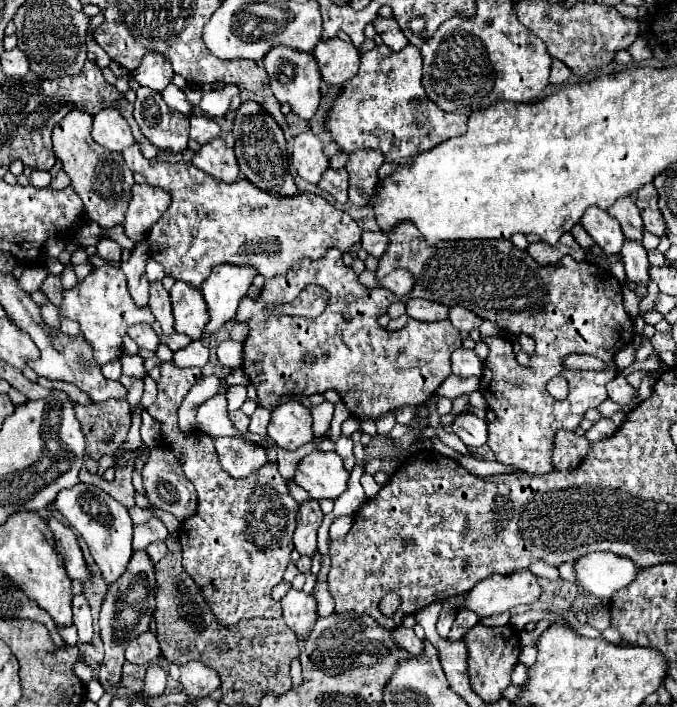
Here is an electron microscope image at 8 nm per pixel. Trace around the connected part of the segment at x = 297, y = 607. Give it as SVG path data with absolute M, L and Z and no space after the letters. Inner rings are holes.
M288 590L286 596L280 600L284 610L286 624L296 632L298 638L308 636L314 620L316 620L316 600L310 594L304 594L302 590Z

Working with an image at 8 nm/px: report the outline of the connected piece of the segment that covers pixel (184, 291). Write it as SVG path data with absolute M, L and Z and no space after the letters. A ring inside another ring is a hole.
M178 280L170 290L170 298L172 298L172 308L174 308L176 332L186 334L190 340L202 340L206 324L210 320L202 292Z

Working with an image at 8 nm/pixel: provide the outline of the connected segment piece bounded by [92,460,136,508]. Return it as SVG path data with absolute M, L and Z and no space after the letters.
M128 460L126 464L120 464L116 468L116 478L114 482L106 482L100 476L94 476L94 486L102 488L104 492L108 492L112 498L116 498L118 502L122 502L126 508L134 506L134 486L132 486L132 470L134 470L134 460Z

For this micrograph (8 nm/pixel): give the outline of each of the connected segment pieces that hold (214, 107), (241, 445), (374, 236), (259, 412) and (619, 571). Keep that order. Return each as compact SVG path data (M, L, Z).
M228 84L224 86L222 90L212 90L212 92L206 92L202 96L202 102L200 102L200 108L212 116L212 118L224 118L226 112L230 110L230 102L232 98L240 94L240 88L234 86L234 84Z
M214 438L214 446L222 468L234 478L246 478L268 462L266 448L250 446L242 438Z
M364 232L362 234L362 248L370 254L370 256L376 256L376 258L382 258L386 248L388 248L390 240L388 240L388 234L382 234L382 232Z
M256 408L256 412L250 416L250 432L254 432L254 434L266 434L268 422L270 422L270 410Z
M588 554L576 564L578 586L586 594L600 598L610 598L616 590L626 588L638 576L640 568L632 558L622 558L616 554Z

